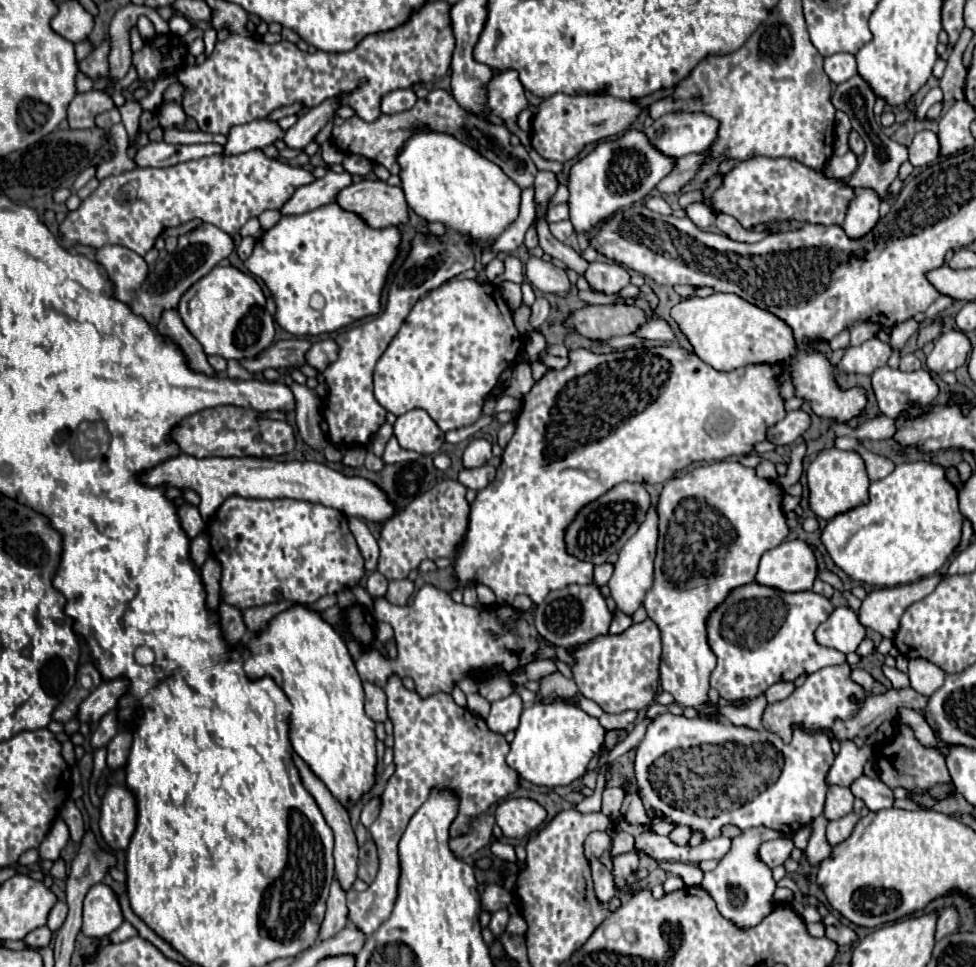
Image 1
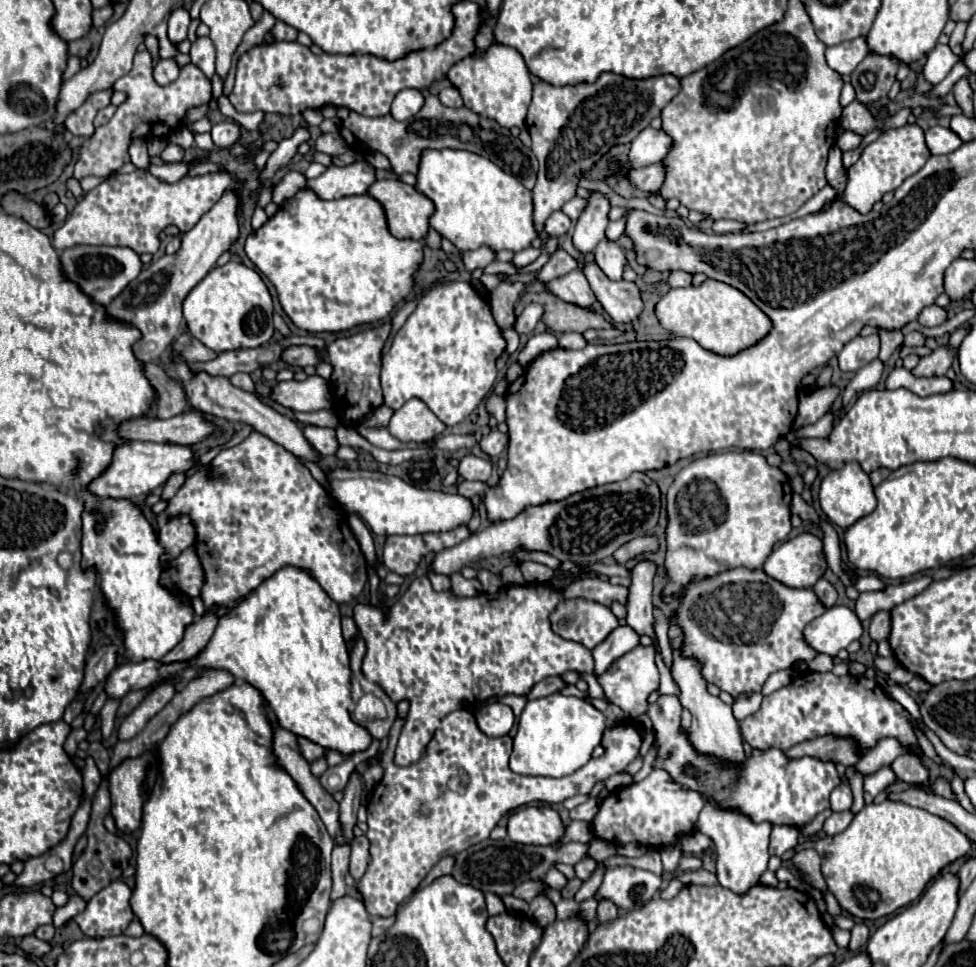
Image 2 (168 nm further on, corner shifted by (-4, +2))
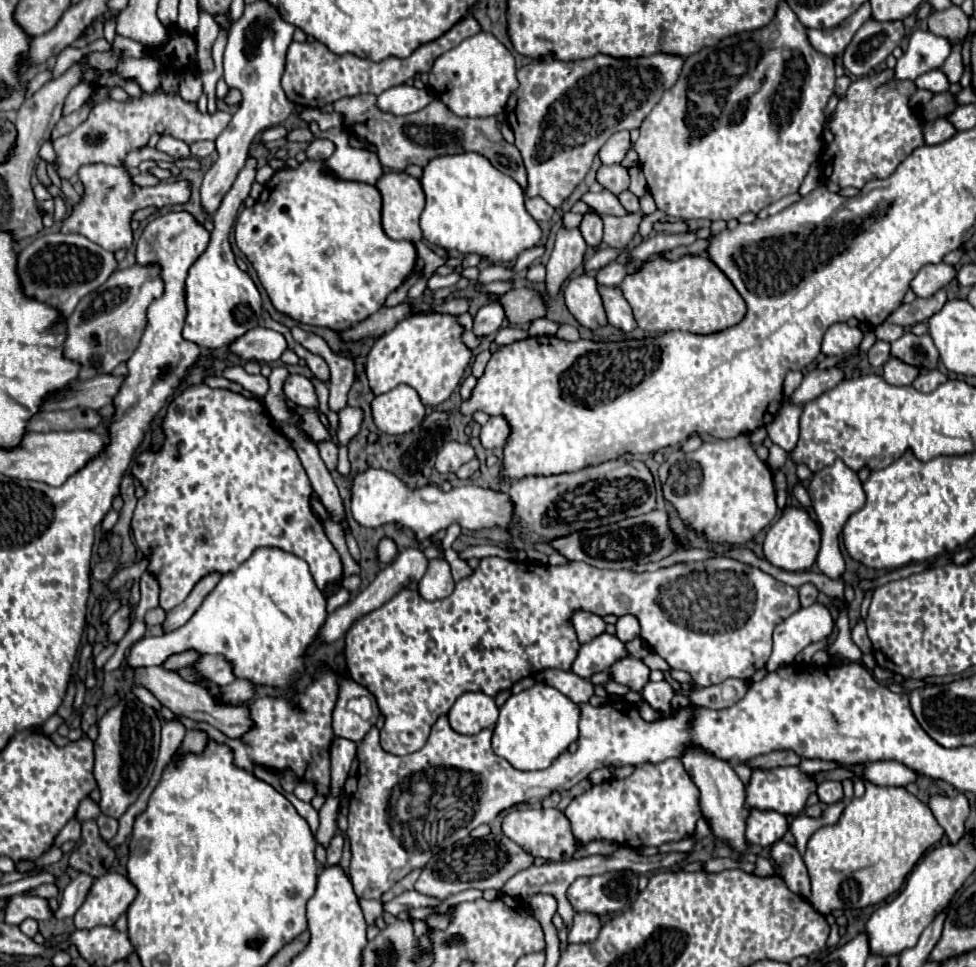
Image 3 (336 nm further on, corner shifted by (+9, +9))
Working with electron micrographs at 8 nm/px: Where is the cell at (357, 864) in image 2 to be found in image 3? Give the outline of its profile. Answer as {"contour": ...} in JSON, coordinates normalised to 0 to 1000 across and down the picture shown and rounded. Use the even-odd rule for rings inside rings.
{"contour":[[[343,862],[335,875],[335,893],[345,893],[349,889],[351,881],[351,865]]]}

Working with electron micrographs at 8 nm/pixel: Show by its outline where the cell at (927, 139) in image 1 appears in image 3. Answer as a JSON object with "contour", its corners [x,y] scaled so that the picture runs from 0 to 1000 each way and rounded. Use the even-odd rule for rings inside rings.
{"contour":[[[960,122],[958,126],[948,126],[948,147],[950,149],[964,149],[978,139],[978,130],[970,122]]]}

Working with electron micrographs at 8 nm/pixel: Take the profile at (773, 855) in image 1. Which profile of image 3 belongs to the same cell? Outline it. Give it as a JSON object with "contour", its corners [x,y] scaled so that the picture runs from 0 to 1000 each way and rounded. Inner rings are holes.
{"contour":[[[769,836],[763,850],[763,867],[778,875],[790,875],[808,858],[806,846],[794,838]]]}

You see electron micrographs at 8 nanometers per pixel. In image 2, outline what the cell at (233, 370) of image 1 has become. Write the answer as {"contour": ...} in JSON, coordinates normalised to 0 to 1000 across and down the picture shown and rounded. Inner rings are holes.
{"contour":[[[242,386],[242,388],[236,390],[236,394],[238,394],[242,400],[250,402],[250,404],[260,404],[260,396],[258,396],[258,392],[256,392],[254,386]]]}

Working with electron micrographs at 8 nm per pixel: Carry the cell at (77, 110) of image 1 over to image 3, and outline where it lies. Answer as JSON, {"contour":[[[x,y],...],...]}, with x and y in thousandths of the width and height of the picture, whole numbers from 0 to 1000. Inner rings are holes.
{"contour":[[[81,85],[79,89],[75,89],[75,91],[71,93],[69,101],[67,101],[65,118],[73,118],[73,116],[81,114],[81,112],[87,108],[87,103],[93,99],[93,93],[95,93],[95,89],[89,87],[89,85]]]}

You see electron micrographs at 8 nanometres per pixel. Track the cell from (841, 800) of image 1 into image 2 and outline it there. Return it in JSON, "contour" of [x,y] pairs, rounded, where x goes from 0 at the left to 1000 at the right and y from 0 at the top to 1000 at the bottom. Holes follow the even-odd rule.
{"contour":[[[861,810],[852,820],[850,820],[850,837],[852,839],[869,839],[873,835],[873,818],[869,812]]]}

